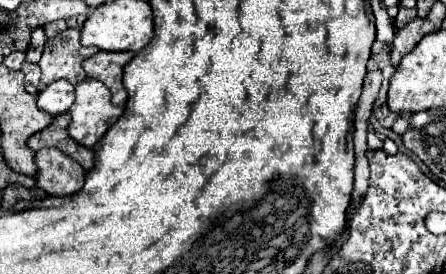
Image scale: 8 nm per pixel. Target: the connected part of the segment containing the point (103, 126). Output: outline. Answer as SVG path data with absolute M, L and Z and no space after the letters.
M85 78L75 86L75 102L69 114L69 136L77 144L93 148L95 142L99 142L103 134L119 120L123 106L111 104L111 94L101 82Z

